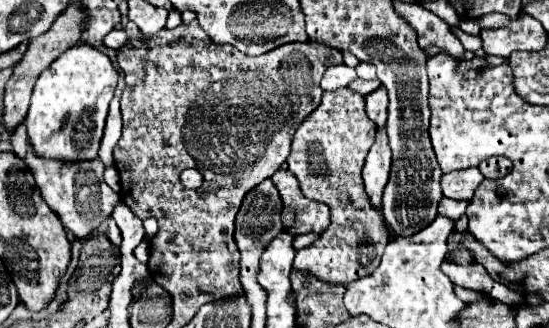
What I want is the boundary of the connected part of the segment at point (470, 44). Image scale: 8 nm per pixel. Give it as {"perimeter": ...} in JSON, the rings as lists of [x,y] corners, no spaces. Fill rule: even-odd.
{"perimeter":[[[458,26],[451,27],[451,31],[461,41],[465,50],[473,51],[482,48],[482,40],[479,36],[472,36],[464,33]]]}

